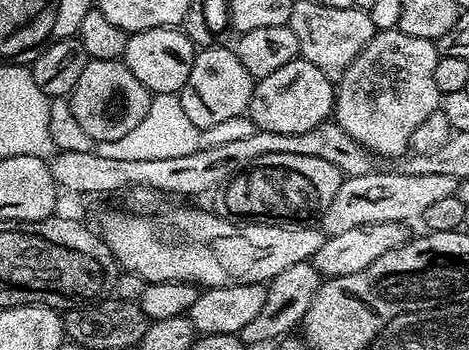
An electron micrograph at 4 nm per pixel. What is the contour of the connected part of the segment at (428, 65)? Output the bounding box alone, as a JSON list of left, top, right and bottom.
[333,27,441,157]

